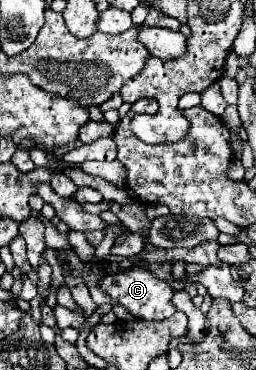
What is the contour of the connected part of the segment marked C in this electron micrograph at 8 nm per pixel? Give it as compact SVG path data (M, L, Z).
M132 267L126 271L120 271L116 275L106 275L100 281L100 287L116 301L120 303L130 315L138 319L166 319L176 313L176 307L172 305L172 289L166 285L166 281L154 277L146 267Z

